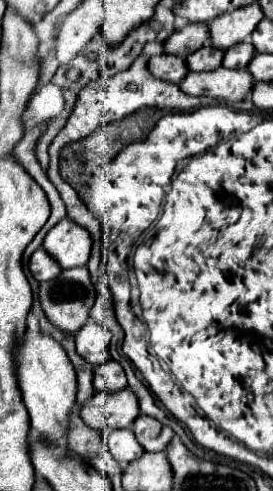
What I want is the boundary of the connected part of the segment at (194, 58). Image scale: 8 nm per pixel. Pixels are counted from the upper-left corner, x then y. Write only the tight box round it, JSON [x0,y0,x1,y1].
[186,44,224,72]

